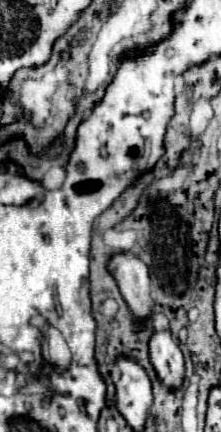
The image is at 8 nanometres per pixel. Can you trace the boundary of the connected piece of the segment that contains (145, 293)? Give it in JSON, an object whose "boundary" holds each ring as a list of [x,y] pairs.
{"boundary":[[[116,253],[108,271],[116,279],[120,293],[128,307],[132,309],[136,319],[144,319],[152,315],[152,297],[150,297],[150,275],[146,263],[132,253]]]}

